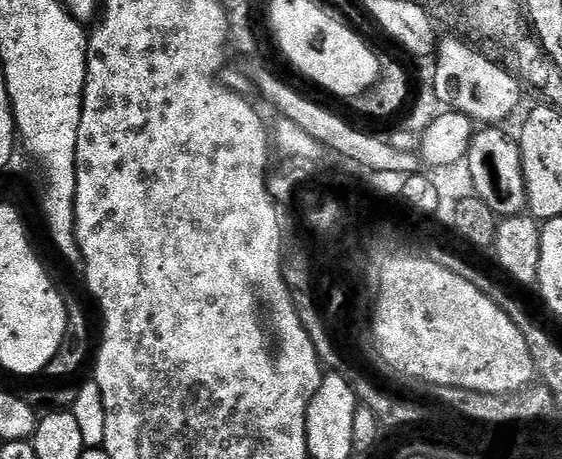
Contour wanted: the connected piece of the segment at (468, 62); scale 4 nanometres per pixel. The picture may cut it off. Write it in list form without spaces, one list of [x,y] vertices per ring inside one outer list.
[[[441,38],[434,54],[434,85],[445,108],[460,111],[480,125],[500,125],[520,103],[518,79],[491,61],[486,61],[475,46],[460,39]]]

